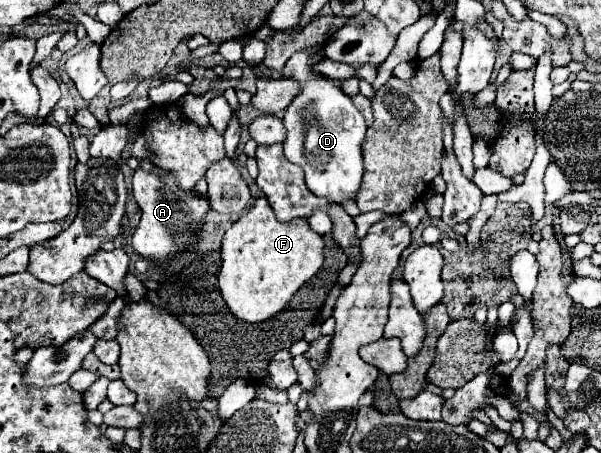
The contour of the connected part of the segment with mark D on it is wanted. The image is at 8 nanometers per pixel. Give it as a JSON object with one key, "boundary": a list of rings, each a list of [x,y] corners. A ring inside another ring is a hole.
{"boundary":[[[320,47],[294,53],[282,69],[284,79],[296,79],[302,85],[302,93],[290,103],[284,113],[284,125],[288,137],[284,141],[284,155],[290,163],[300,165],[306,173],[306,185],[314,195],[328,197],[328,201],[342,205],[348,199],[356,199],[362,183],[362,139],[366,135],[366,123],[362,113],[352,105],[352,99],[334,85],[332,79],[310,73],[314,61],[324,59]]]}

